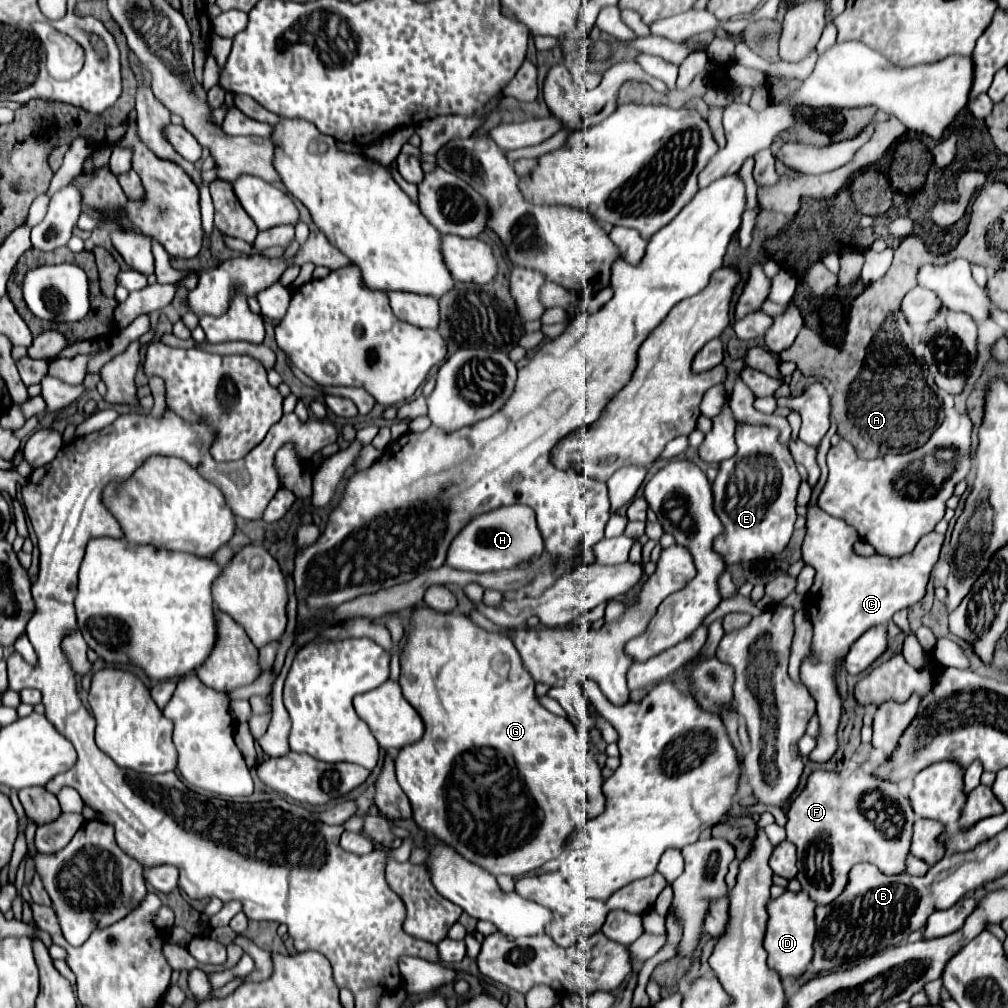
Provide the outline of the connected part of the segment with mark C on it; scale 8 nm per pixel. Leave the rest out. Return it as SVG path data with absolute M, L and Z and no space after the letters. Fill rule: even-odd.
M807 507L807 535L805 541L801 545L803 551L803 561L815 567L815 583L809 591L809 595L805 597L805 609L809 611L811 623L813 623L813 641L811 641L811 655L803 659L801 663L801 681L807 685L807 689L811 691L811 695L817 701L817 715L821 721L821 735L817 737L817 749L811 751L809 759L811 761L829 761L837 749L837 739L835 739L835 731L839 725L839 715L841 715L841 695L837 689L837 669L841 667L841 663L847 657L849 647L869 629L875 625L887 625L887 621L893 617L893 613L897 613L899 609L907 609L911 605L915 605L919 599L923 599L927 583L929 583L929 575L933 565L939 559L939 551L943 545L943 535L939 533L927 533L925 537L921 537L921 541L917 543L917 547L901 557L883 557L883 555L871 555L871 557L863 557L857 555L853 551L853 543L855 543L855 529L849 527L845 521L829 517L825 511L821 511L819 507Z

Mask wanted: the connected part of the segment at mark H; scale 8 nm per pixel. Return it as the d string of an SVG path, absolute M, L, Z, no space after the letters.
M509 505L473 517L473 521L469 521L469 525L465 525L465 529L461 529L461 533L457 533L457 537L451 541L445 563L459 571L489 573L523 567L535 557L539 557L541 551L543 539L533 509L529 509L527 505Z

